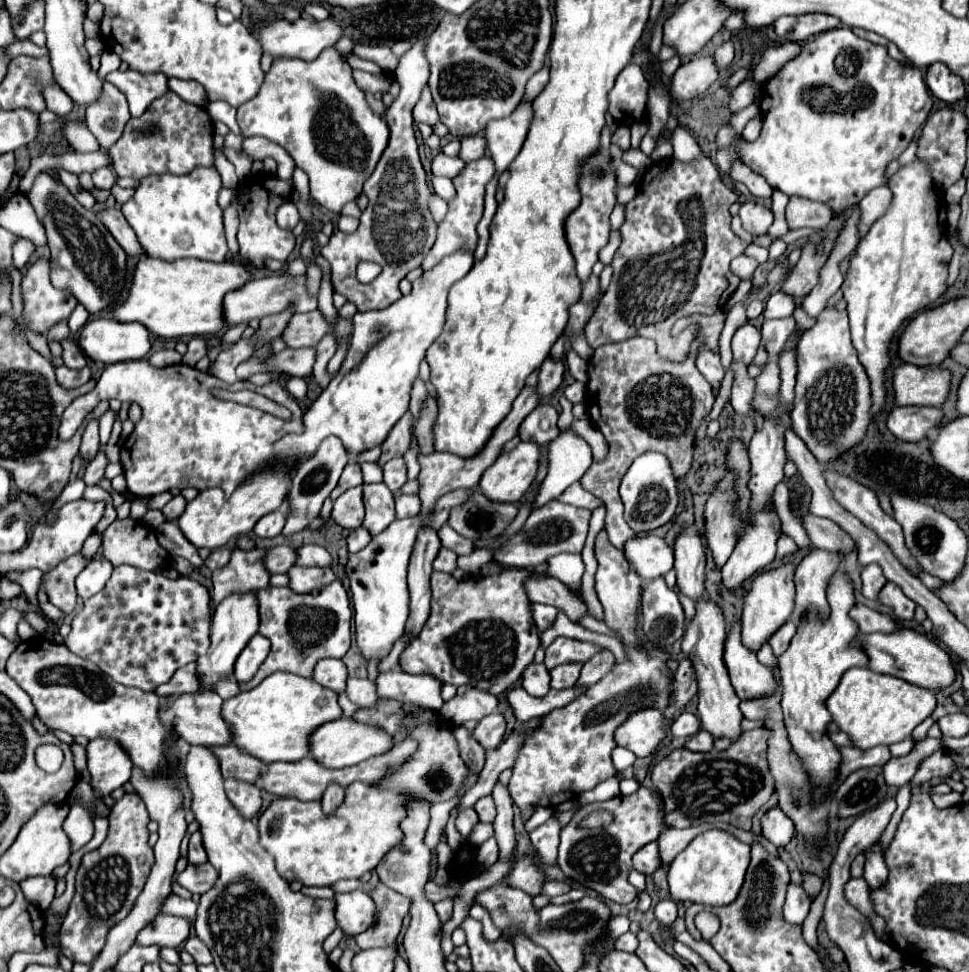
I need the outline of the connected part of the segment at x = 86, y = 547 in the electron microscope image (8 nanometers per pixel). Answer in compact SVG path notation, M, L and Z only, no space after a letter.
M91 534L91 536L85 540L81 554L83 554L87 560L91 560L91 558L97 554L99 546L101 546L101 536L99 536L99 534Z

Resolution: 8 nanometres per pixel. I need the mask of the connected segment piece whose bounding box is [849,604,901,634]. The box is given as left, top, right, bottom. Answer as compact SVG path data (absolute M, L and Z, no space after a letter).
M857 604L851 614L849 614L857 624L859 624L859 630L861 634L873 634L873 632L885 632L885 634L891 634L891 632L897 632L901 626L891 618L891 616L885 616L885 614L879 614L863 604Z

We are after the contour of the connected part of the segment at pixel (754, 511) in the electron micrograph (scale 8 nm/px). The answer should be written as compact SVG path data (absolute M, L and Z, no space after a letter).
M787 414L781 418L781 422L765 420L763 430L757 430L749 444L749 462L751 462L751 470L749 470L751 478L747 482L747 486L751 490L751 500L749 500L749 510L747 510L749 528L745 530L745 534L737 542L731 558L723 566L723 584L727 588L741 586L743 580L765 570L767 564L771 564L775 558L777 540L781 536L781 520L775 512L771 498L773 498L775 486L783 480L783 466L787 462L787 454L785 454L785 446L783 446L783 432L785 432L787 424L791 424L791 418Z

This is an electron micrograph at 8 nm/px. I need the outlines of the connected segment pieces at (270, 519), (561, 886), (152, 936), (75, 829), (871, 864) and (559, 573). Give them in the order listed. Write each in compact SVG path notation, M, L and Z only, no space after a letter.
M275 510L275 512L269 512L265 514L257 524L255 524L255 534L259 538L275 538L281 534L283 530L283 524L285 524L285 516L281 510Z
M551 880L551 882L545 882L543 884L543 888L541 888L541 894L545 894L545 896L559 896L559 894L565 894L565 892L569 892L571 890L571 886L567 884L567 882L557 882L557 880Z
M159 914L151 924L147 924L139 936L137 942L139 946L169 946L169 948L177 948L179 944L183 944L189 936L189 922L185 918L179 916L171 916L171 914Z
M71 806L71 812L63 824L63 830L67 836L71 836L73 850L79 850L93 838L93 818L87 808L83 806Z
M881 842L873 844L869 850L865 850L865 880L869 888L879 888L887 880L889 868L885 866L883 854L881 854Z
M557 554L557 556L549 558L545 576L553 576L553 578L561 580L571 590L579 588L581 576L583 576L581 554Z

